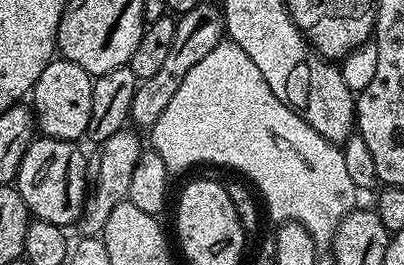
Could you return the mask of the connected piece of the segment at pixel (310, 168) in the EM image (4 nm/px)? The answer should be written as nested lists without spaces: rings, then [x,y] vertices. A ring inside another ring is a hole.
[[[222,42],[218,46],[214,46],[214,50],[210,50],[210,54],[206,54],[206,58],[202,58],[202,62],[190,66],[190,74],[186,74],[186,78],[182,78],[182,86],[178,86],[178,91],[174,93],[174,99],[170,101],[170,106],[166,106],[166,110],[162,110],[162,118],[158,118],[158,122],[150,129],[150,136],[152,136],[151,147],[162,158],[162,162],[166,162],[169,173],[176,174],[183,168],[190,167],[191,164],[225,164],[226,167],[233,168],[234,171],[241,172],[244,176],[249,176],[253,180],[251,183],[254,185],[267,215],[269,212],[276,222],[302,225],[312,235],[318,246],[331,245],[342,218],[346,218],[349,212],[357,207],[358,189],[350,180],[341,149],[337,145],[331,144],[326,138],[322,138],[322,134],[318,134],[318,130],[314,130],[314,126],[310,126],[290,105],[277,98],[274,90],[270,90],[270,86],[266,86],[266,78],[262,78],[258,66],[254,66],[254,62],[250,62],[246,50],[242,50],[242,46],[237,44]]]

